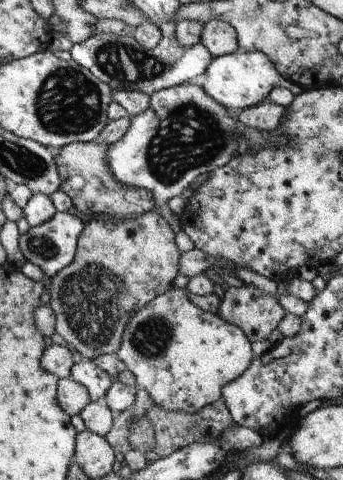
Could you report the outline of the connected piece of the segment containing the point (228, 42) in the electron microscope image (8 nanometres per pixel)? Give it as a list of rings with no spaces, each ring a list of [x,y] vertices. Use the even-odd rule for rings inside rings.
[[[223,21],[203,23],[198,44],[203,44],[203,47],[213,58],[233,54],[239,50],[237,42],[235,42],[235,30]]]

